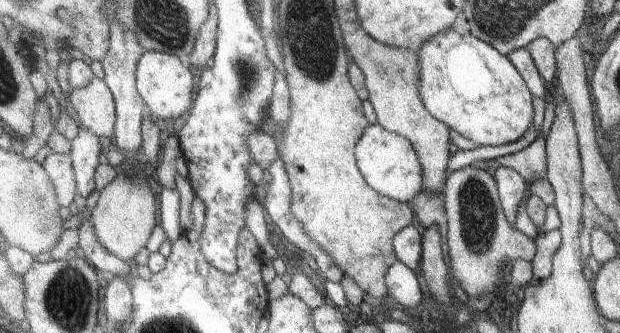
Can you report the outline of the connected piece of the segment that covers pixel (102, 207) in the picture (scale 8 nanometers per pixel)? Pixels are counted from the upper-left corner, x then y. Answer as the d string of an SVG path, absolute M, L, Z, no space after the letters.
M120 170L118 176L105 188L99 192L98 202L89 215L92 224L94 225L95 231L99 241L117 257L122 260L129 262L131 259L136 259L145 245L149 243L151 239L151 233L157 225L157 201L155 201L155 195L149 187L147 180L140 180L130 172Z

